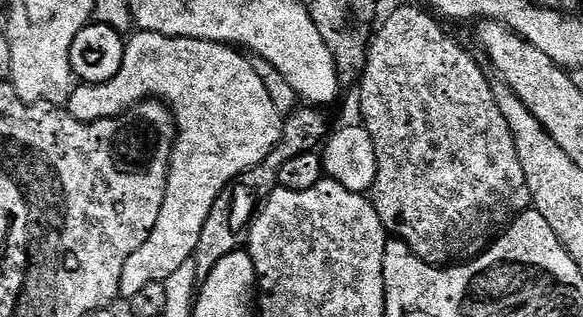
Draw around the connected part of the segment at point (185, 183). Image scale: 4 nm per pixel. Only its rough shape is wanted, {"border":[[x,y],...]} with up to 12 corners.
{"border":[[143,31],[122,71],[73,88],[74,119],[141,99],[178,136],[150,239],[120,297],[193,260],[231,181],[284,135],[255,64]]}

